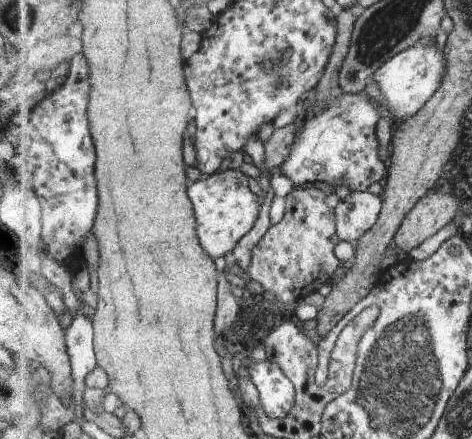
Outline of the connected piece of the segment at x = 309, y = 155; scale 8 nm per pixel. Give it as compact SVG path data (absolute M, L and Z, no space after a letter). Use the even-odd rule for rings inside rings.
M344 93L317 117L304 118L291 156L281 166L292 178L295 186L319 185L334 190L346 186L350 192L365 191L373 182L387 177L389 162L381 160L377 126L381 122L381 110L373 98L361 93Z

